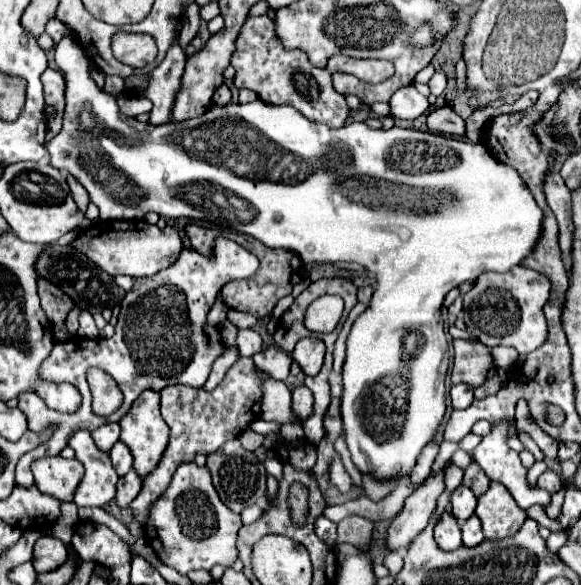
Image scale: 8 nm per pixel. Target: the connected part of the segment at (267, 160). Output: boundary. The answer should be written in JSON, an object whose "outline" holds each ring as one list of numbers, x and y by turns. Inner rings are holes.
{"outline":[[63,36,55,46,55,62,65,76,65,112,63,112,63,128,61,132,47,144,51,166,69,172,75,176,83,188,89,192,91,202,99,208,99,220,143,220,147,212,157,212,163,218,191,218,205,220,225,228,233,228,237,232,249,234,255,240,263,242,267,248,283,248,293,250,301,258,305,266,309,264,337,264,337,262,357,262,365,266,371,274,375,274,375,292,369,302,369,308,353,322,351,334,347,338,347,358,343,364,343,396,341,396,341,416,343,416,343,432,347,436,347,446,351,450,351,458,361,472,373,474,375,478,391,478,397,474,409,474,421,454,423,446,433,440,437,434,439,422,445,416,445,374,449,366,447,354,447,336,441,322,441,304,447,292,461,282,475,280,483,272,507,272,511,266,519,264,531,250,535,242,539,242,539,234,543,228,543,210,537,206,533,194,521,176,507,164,499,162,489,154,483,144,471,144,457,138,449,138,433,132,419,132,393,126,391,130,373,130,365,122,345,124,339,130,333,130,325,124,317,124,307,120,291,106,275,106,265,104,261,100,249,104,229,104,229,106,209,106,205,114,193,120,183,122,165,122,165,124,149,124,139,122,137,118,123,116,117,100,101,90,91,78,91,62,85,56,83,48,71,38]]}

